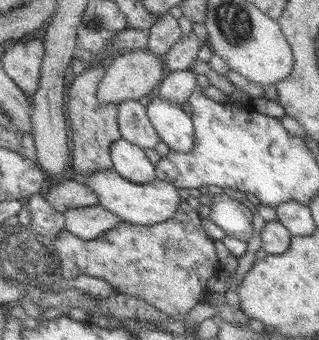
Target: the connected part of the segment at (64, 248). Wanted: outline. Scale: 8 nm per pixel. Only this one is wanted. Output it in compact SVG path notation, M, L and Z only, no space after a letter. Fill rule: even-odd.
M184 200L180 202L180 206L172 218L158 224L140 226L121 222L94 240L82 240L62 229L53 243L64 279L71 280L81 274L101 278L113 286L116 292L144 300L174 319L183 317L196 305L204 302L208 292L206 287L208 279L220 272L214 240L204 231L199 213L192 210Z

